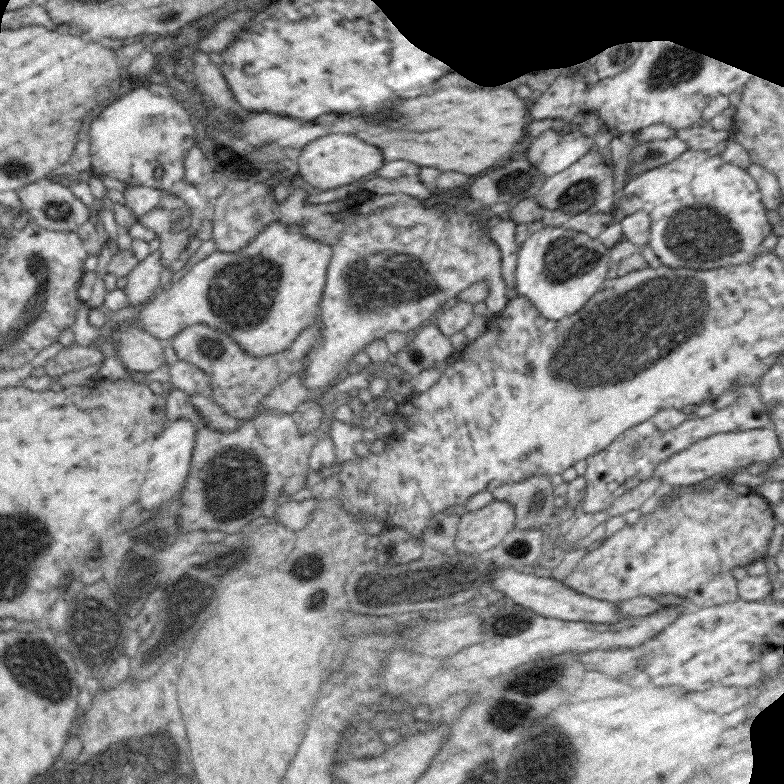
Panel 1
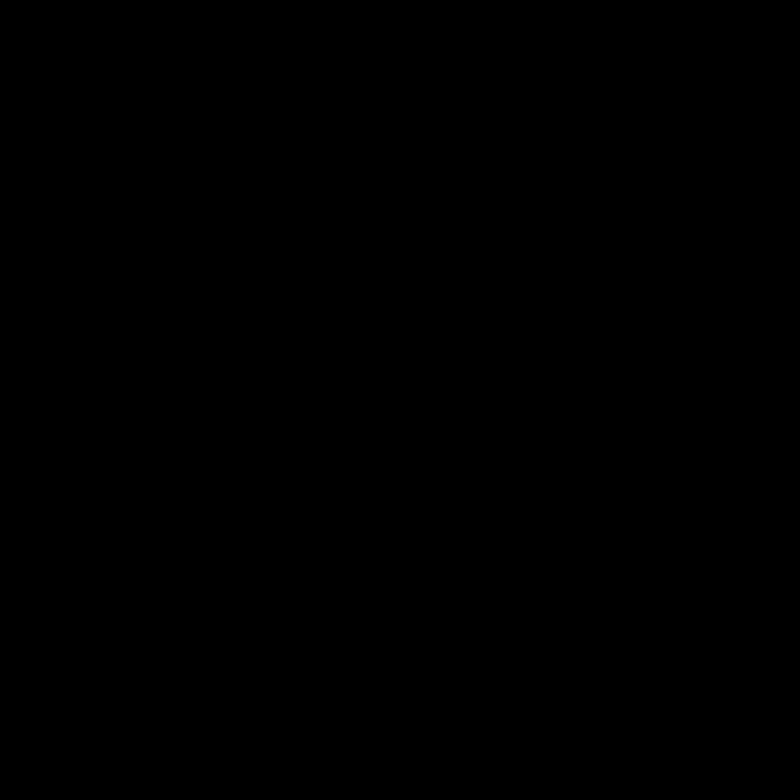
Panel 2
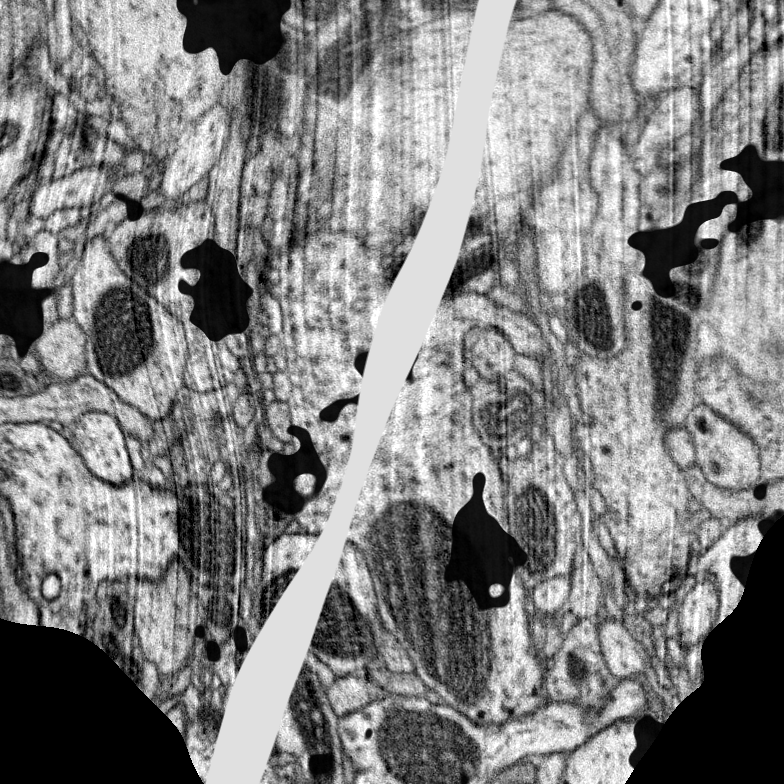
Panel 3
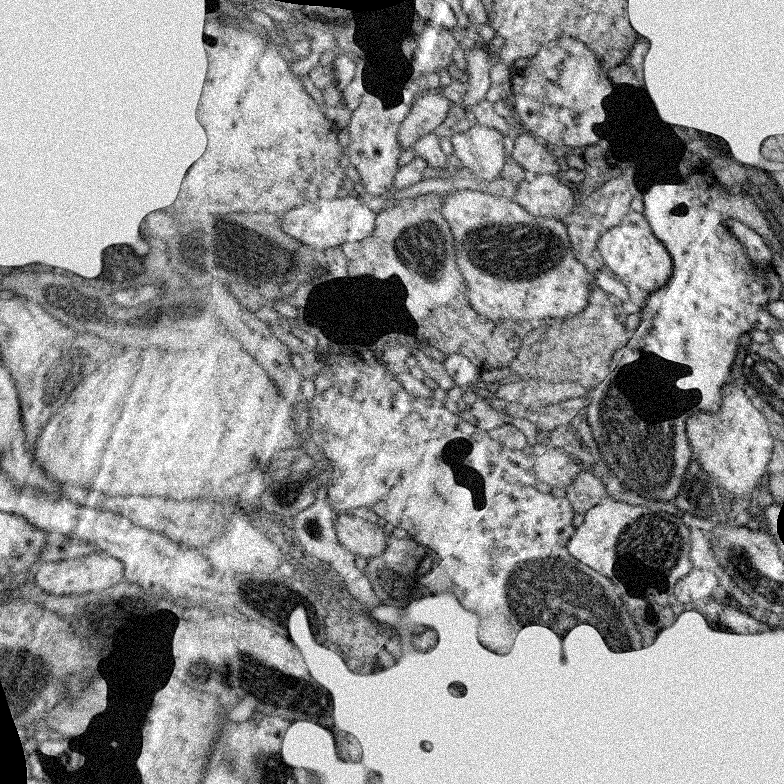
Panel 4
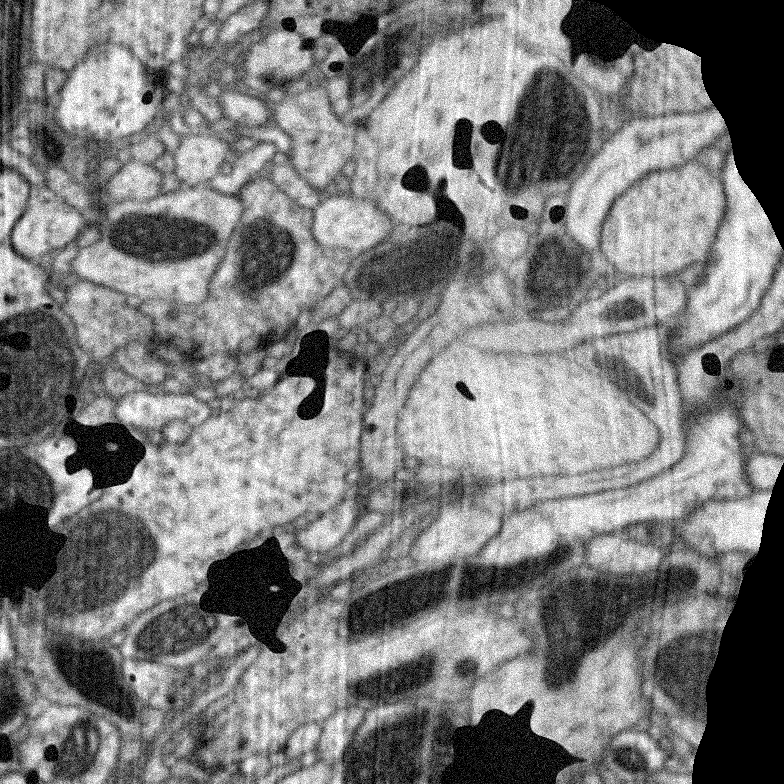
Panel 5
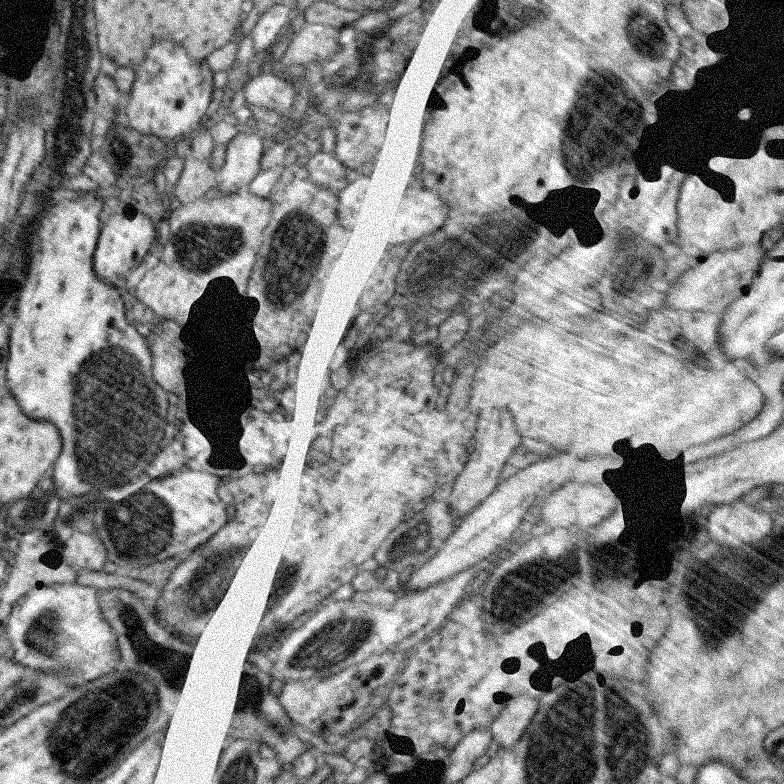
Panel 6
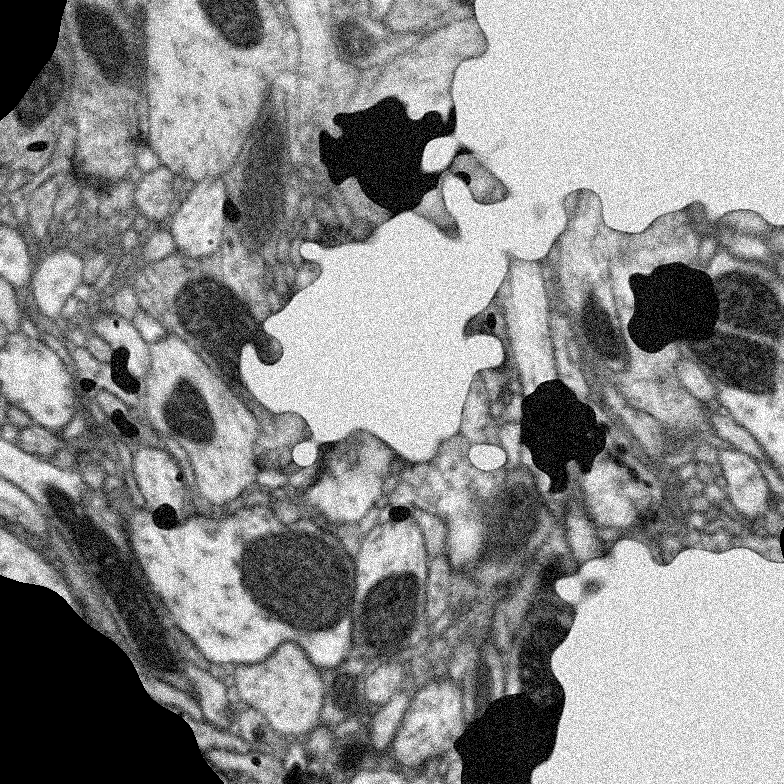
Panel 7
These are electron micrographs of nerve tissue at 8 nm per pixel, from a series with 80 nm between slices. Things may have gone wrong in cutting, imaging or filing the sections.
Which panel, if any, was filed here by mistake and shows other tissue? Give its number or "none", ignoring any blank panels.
none

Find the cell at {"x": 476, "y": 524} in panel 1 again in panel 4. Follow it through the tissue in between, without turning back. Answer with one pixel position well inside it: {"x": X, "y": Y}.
{"x": 363, "y": 539}

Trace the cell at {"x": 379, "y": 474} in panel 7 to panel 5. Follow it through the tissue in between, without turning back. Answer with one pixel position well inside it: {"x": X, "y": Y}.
{"x": 146, "y": 411}

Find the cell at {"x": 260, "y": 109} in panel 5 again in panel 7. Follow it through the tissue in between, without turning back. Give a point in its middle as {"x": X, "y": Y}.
{"x": 57, "y": 278}

